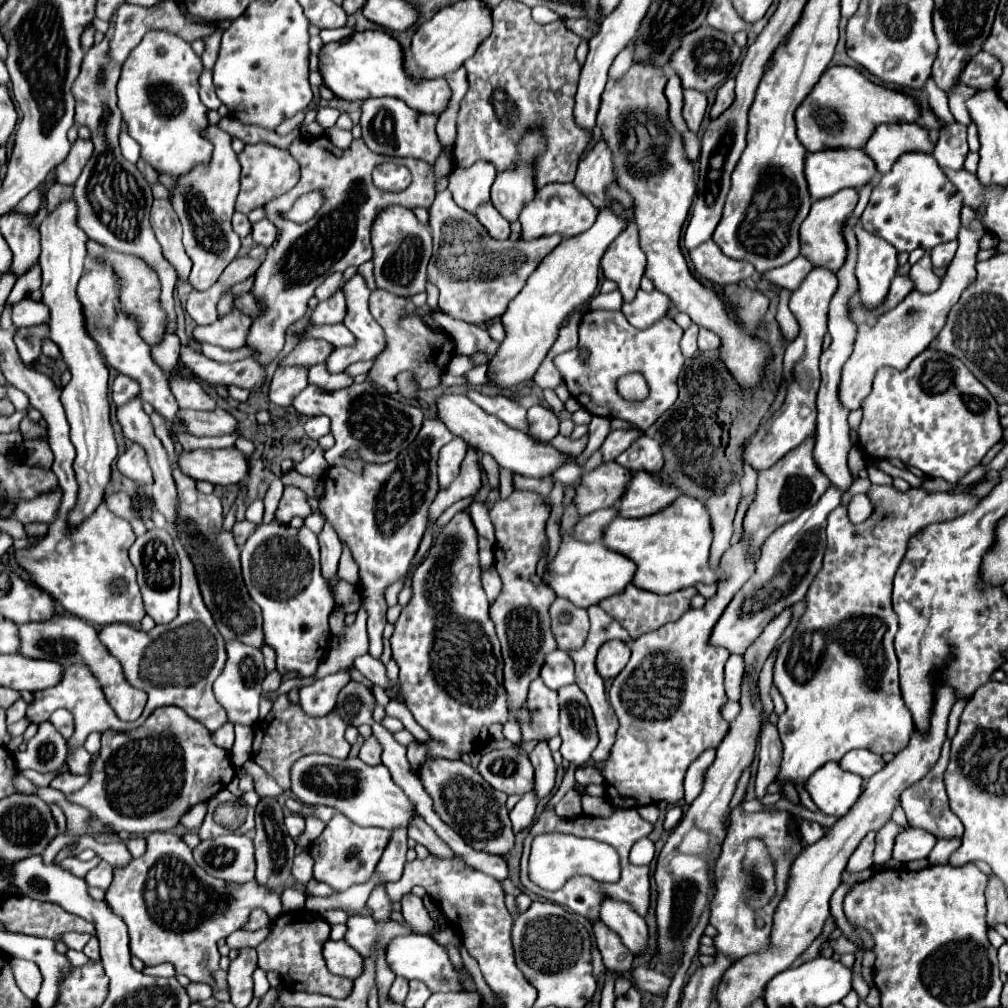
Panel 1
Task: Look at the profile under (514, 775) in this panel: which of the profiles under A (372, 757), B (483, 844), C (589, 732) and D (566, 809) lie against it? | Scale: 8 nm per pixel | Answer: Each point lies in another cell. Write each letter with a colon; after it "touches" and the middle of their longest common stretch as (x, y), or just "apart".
A: apart
B: touches (489, 783)
C: apart
D: apart

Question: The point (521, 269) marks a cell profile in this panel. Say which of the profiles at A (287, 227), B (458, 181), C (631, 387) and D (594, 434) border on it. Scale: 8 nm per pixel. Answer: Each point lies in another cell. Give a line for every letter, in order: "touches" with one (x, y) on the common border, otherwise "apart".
A: touches (432, 201)
B: touches (457, 203)
C: apart
D: apart

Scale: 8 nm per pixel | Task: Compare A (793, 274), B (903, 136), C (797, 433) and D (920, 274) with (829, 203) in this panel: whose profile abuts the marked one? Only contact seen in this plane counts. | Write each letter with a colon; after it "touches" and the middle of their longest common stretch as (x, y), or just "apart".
A: touches (808, 259)
B: apart
C: touches (825, 269)
D: apart

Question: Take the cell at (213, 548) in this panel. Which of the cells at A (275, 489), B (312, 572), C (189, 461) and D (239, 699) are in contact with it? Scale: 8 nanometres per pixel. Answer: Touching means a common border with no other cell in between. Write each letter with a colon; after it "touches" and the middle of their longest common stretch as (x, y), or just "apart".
A: apart
B: touches (250, 595)
C: touches (184, 473)
D: touches (244, 642)

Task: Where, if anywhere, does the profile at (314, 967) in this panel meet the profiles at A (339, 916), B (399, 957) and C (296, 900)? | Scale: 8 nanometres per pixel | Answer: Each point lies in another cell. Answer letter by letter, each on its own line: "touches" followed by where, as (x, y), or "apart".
A: touches (325, 920)
B: apart
C: touches (293, 910)

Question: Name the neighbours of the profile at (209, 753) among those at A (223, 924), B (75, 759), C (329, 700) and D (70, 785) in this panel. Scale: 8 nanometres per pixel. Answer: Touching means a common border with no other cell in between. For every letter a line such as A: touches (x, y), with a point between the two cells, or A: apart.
A: touches (157, 830)
B: touches (90, 765)
C: apart
D: touches (82, 787)

